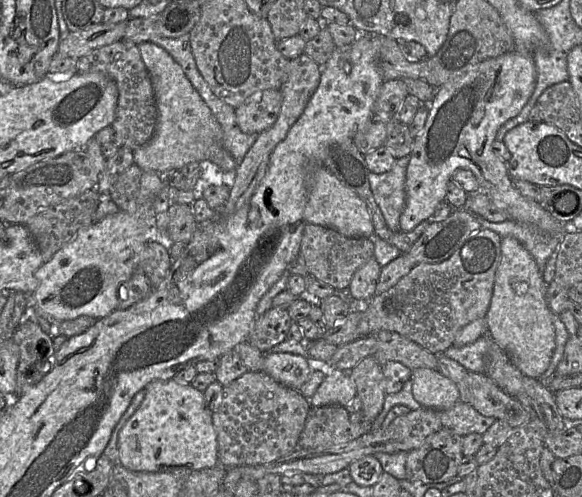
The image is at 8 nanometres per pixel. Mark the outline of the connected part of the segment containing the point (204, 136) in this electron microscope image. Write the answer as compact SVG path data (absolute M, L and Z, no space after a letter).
M152 42L138 45L141 58L149 72L157 106L155 132L150 141L133 151L133 162L142 172L168 173L180 170L191 162L206 160L207 151L213 146L222 146L223 131L199 93L188 80L181 66L163 48Z

